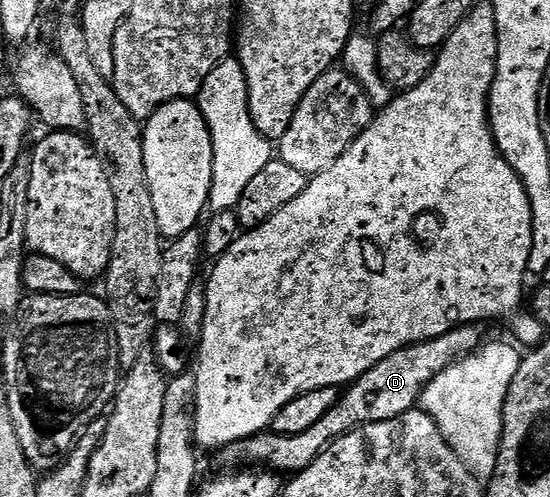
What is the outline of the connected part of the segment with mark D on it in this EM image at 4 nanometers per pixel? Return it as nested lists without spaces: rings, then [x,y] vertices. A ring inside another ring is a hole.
[[[461,324],[459,328],[442,334],[436,340],[422,340],[382,358],[382,362],[366,370],[366,374],[359,376],[353,384],[347,385],[340,393],[339,402],[330,406],[326,415],[314,422],[310,430],[293,436],[261,434],[227,444],[219,453],[221,462],[228,464],[224,466],[259,466],[277,474],[295,474],[306,470],[306,466],[310,466],[310,462],[314,462],[318,454],[326,451],[347,432],[374,422],[390,422],[390,418],[398,418],[413,411],[431,380],[438,378],[438,374],[446,370],[446,366],[458,362],[480,347],[482,337],[478,329],[476,324]]]

